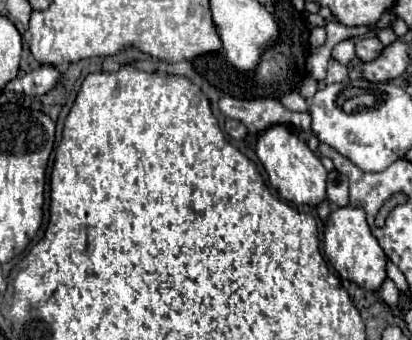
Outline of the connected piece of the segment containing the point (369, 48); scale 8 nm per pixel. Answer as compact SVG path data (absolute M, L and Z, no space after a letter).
M372 36L372 38L360 38L360 40L356 42L356 56L358 56L362 62L376 60L382 50L384 50L384 46L380 44L380 40L378 40L376 36Z

